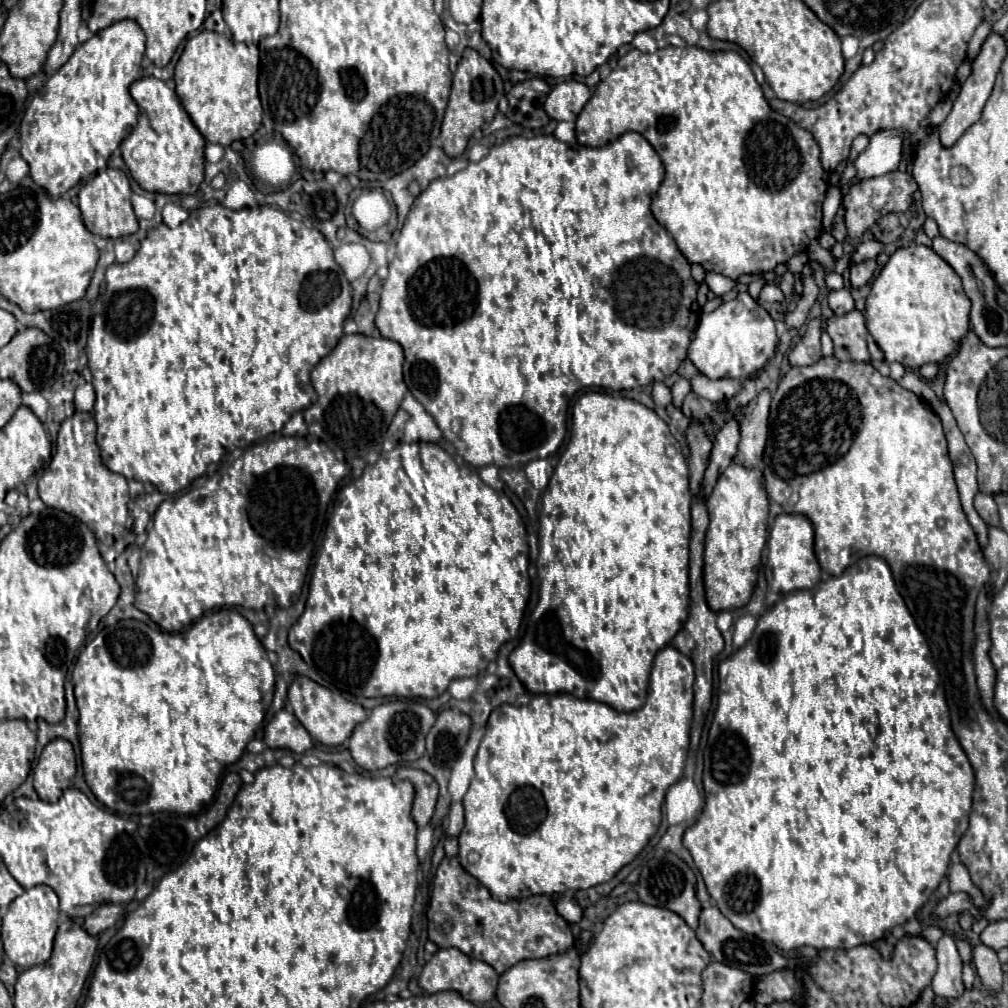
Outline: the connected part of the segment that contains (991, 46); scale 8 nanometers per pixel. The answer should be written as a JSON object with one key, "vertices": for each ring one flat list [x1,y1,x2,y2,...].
{"vertices":[[993,32,993,34,985,40,985,44,983,44,983,48,981,48,981,54,975,58,973,68,971,68,971,76,961,84,961,92,959,92,959,96,953,100,953,110,949,112,949,116,945,118,945,122,939,126,939,142,941,142,943,148,951,148,951,146,965,134,965,130,967,130,971,124,975,124,975,122,979,120,979,116,981,116,981,112,983,112,983,106,985,106,985,102,987,102,987,98,989,98,991,90,993,90,995,76,997,76,997,72,999,72,999,68,1001,68,1001,62,1003,62,1003,58,1005,58,1005,52,1007,52,1005,38]]}

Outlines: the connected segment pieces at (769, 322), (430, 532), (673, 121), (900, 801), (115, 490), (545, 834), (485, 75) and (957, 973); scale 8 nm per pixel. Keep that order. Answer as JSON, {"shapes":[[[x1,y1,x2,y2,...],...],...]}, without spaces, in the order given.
{"shapes":[[[737,292,735,298,725,300,719,308,703,314,695,330,695,340,689,346,687,358,695,368,711,380,717,378,743,378,751,376,761,368,773,354,777,346,775,322,749,292]],[[429,442,398,444,391,452,383,452,375,464,365,466,359,480,338,491,335,510,328,522,321,552,312,570,307,606,303,616,289,630,289,646,297,650,307,664,319,668,321,676,339,692,347,692,357,698,437,698,447,690,451,680,477,676,481,668,487,668,487,664,497,658,499,646,517,636,523,608,529,598,529,546,526,534,521,516,517,514,511,500,503,492,497,492,483,484,476,472,469,469,463,473,455,464,453,456,449,456,441,446]],[[667,46,667,48,657,50,655,54,641,54,639,50,627,52,623,58,619,58,619,62,611,70,611,74,597,84,595,94,585,104,583,112,577,116,575,138,581,146,595,148,595,146,605,146,607,142,615,140,617,136,621,136,627,130,643,134,649,140,649,144,657,150,657,154,661,156,661,160,665,164,665,178,659,186,659,192,655,194,655,198,651,202,651,212,653,212,655,220,661,226,667,228,667,232,677,242,677,248,683,252,683,256,691,264,707,266,705,268,707,272,713,270,717,274,723,274,723,276,737,280,741,274,759,274,759,272,773,270,779,262,787,262,797,252,807,250,807,246,813,238,819,238,821,204,823,204,823,198,825,198,825,192,827,192,827,184,821,178,823,168,821,168,821,160,819,160,819,146,807,130,803,130,793,120,781,116,779,112,775,112,769,106,769,102,763,96,761,86,757,84,757,80,753,76,751,66,747,64,747,60,741,54,737,54,733,50,729,50,729,52,721,52,721,50,709,52,709,50,703,50,699,46,683,46,683,48]],[[865,556,857,564,849,566,839,578,833,576,827,582,819,582,811,590,795,590,795,592,789,592,789,594,781,596,781,600,775,606,771,606,759,618,757,628,753,632,753,638,743,648,739,648,735,654,731,654,727,660,723,660,719,664,717,710,715,710,715,718,713,718,711,730,709,730,709,742,707,742,707,748,705,748,705,770,703,770,703,774,705,774,703,776,703,788,705,788,705,794,707,794,705,808,703,808,699,820,691,828,687,828,687,832,683,834,683,846,691,852,693,862,699,868,699,872,701,872,701,876,705,880,705,886,707,886,711,898,717,902,717,908,741,932,747,932,751,936,759,936,761,940,773,942,781,950,797,950,801,946,811,946,815,950,853,948,853,946,859,946,859,944,871,944,873,940,879,940,883,934,887,934,889,930,893,930,899,924,905,924,907,920,911,920,917,914,917,910,937,890,941,878,945,876,945,872,949,868,951,852,955,850,955,846,959,844,959,838,967,830,975,776,973,776,973,768,971,768,971,764,969,764,969,760,967,760,961,744,957,742,957,738,955,738,955,734,951,730,951,720,949,720,949,708,947,708,947,702,945,702,945,692,943,692,943,686,939,684,939,672,937,672,935,664,931,662,931,652,927,648,927,640,919,632,913,616,907,612,907,606,903,604,903,598,899,596,899,592,895,588,895,582,893,582,893,576,891,576,891,568,889,568,889,564,883,558,879,558,879,556]],[[77,412,61,424,57,436,57,452,39,480,39,498,49,508,63,510,85,522,89,530,93,530,93,534,97,536,105,560,111,564,127,546,125,534,131,528,133,519,127,507,130,500,128,480,111,472,103,464,95,434,97,434,97,424,91,414]],[[665,646,653,662,647,704,635,712,617,712,615,708,595,700,579,700,571,694,537,694,527,706,503,704,495,708,489,716,485,736,481,740,479,752,475,756,475,776,471,780,465,798,465,828,459,834,459,862,461,866,475,876,495,900,527,898,535,894,553,894,565,888,585,890,603,882,609,882,625,864,629,864,651,840,661,824,661,806,665,792,683,776,687,750,689,750,689,728,693,720,693,682,695,672,687,656,683,656,675,646]],[[465,48,461,62,457,66,457,72,453,74,451,96,449,96,445,118,441,124,441,140,443,140,443,150,447,156,457,158,465,152,473,132,479,130,485,122,491,122,493,116,497,114,497,104,501,96,503,96,503,82,501,82,501,76,491,66,491,62,479,56,473,48]],[[945,934,937,946,937,972,933,976,931,988,937,996,943,998,957,998,965,992,965,986,961,982,961,970,963,970,963,962,959,958,957,946,955,946,955,938]]]}

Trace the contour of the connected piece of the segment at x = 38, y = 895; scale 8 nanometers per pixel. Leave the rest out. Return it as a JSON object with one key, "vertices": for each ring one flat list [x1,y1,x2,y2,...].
{"vertices":[[33,886,23,892,23,896,15,898,9,904,7,914,2,917,1,940,5,954,13,960,13,964,21,968,31,968,49,960,53,950,53,938,59,926,59,900,53,888,49,886]]}

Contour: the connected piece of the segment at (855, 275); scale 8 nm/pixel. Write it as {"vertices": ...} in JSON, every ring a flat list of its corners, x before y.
{"vertices":[[863,260,859,264,851,264,851,276,849,276,851,286,859,288,859,286,867,284,869,278,873,276,873,272,875,272,875,266,877,266,875,260]]}

